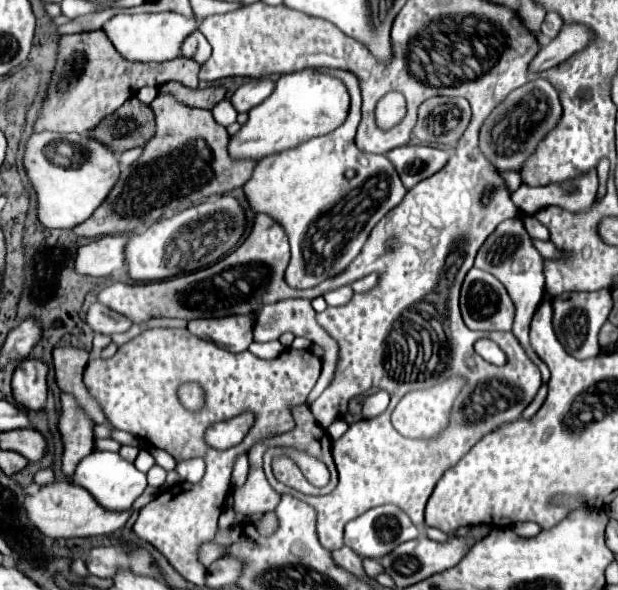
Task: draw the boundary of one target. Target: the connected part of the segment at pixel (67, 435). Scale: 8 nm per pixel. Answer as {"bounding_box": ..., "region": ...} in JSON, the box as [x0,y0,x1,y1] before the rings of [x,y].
{"bounding_box":[59,394,93,478],"region":[[[61,394],[63,412],[59,418],[59,432],[65,444],[63,452],[63,474],[69,478],[75,466],[93,452],[93,422],[73,402],[73,396]]]}

